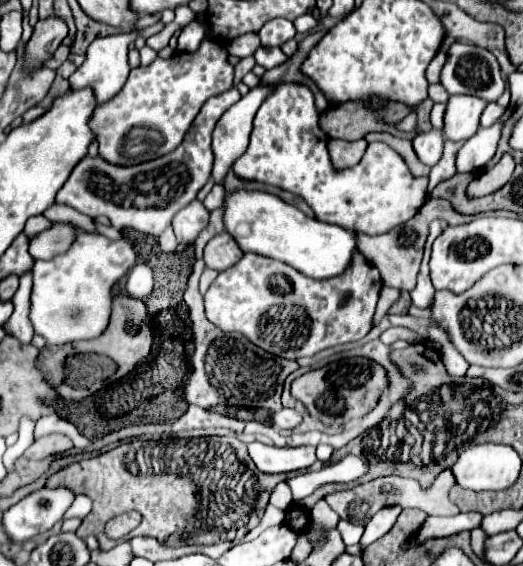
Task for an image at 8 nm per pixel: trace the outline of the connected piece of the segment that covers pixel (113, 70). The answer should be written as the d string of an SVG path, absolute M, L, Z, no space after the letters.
M159 21L155 25L147 27L142 31L133 30L131 34L117 34L117 36L107 36L107 38L97 38L89 50L87 50L87 58L83 62L83 66L71 76L71 88L83 88L83 86L93 86L95 90L95 98L99 104L103 104L105 100L113 98L121 88L123 84L127 82L127 76L129 76L129 62L127 62L127 48L129 44L142 36L149 38L150 36L160 32L164 27L164 24Z

